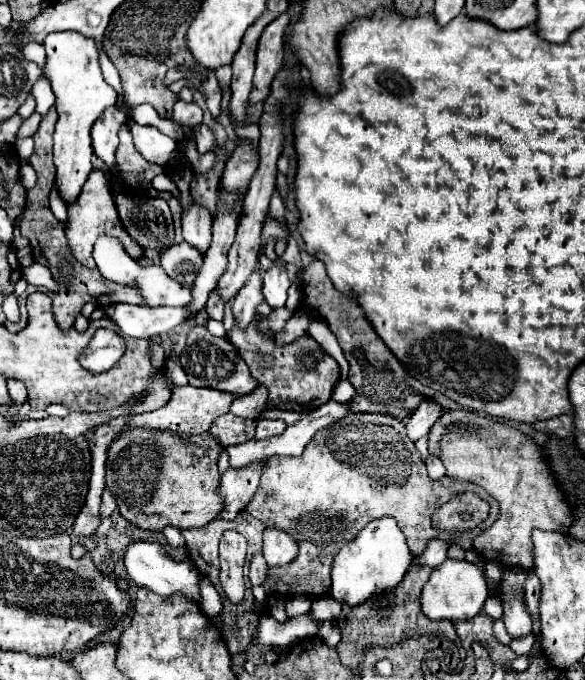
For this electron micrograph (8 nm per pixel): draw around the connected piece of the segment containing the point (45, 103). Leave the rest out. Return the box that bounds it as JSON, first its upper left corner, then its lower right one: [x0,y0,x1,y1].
[32,73,54,115]

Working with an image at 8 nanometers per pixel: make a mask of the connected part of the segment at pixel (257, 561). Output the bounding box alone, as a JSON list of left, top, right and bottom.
[250,553,268,585]

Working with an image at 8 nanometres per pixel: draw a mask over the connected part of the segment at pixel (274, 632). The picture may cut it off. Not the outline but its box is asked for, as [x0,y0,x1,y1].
[254,613,320,647]

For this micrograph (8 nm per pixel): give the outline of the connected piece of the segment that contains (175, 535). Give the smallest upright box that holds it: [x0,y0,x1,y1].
[162,527,184,547]

